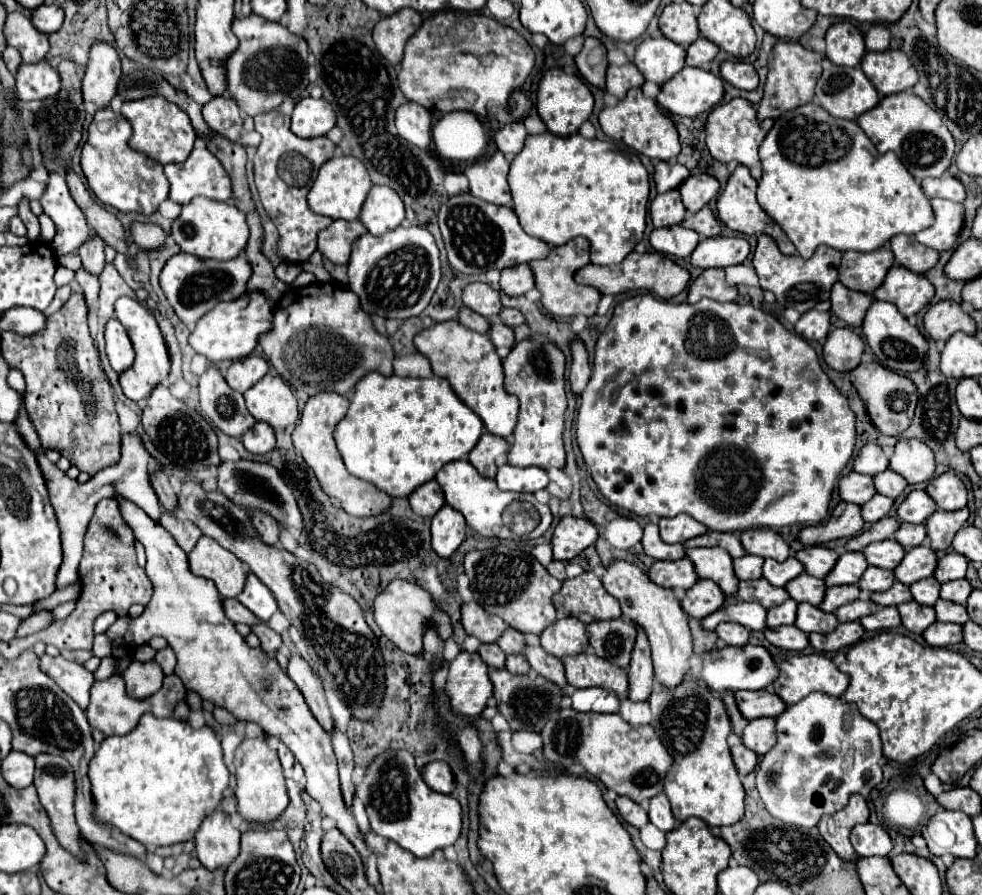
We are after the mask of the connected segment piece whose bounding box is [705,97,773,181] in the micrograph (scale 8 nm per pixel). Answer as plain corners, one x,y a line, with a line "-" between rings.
741,97
731,99
729,103
723,103
709,113
709,119
707,119
707,125
705,125
707,149
713,155
713,159
717,159
721,163
737,161
737,163
749,167
751,175
759,181
761,179
761,163
759,163
757,149
759,149
761,141
765,139
765,135
769,133
771,123
773,123
771,119
765,119
763,123
759,123
757,113
747,99
741,99

